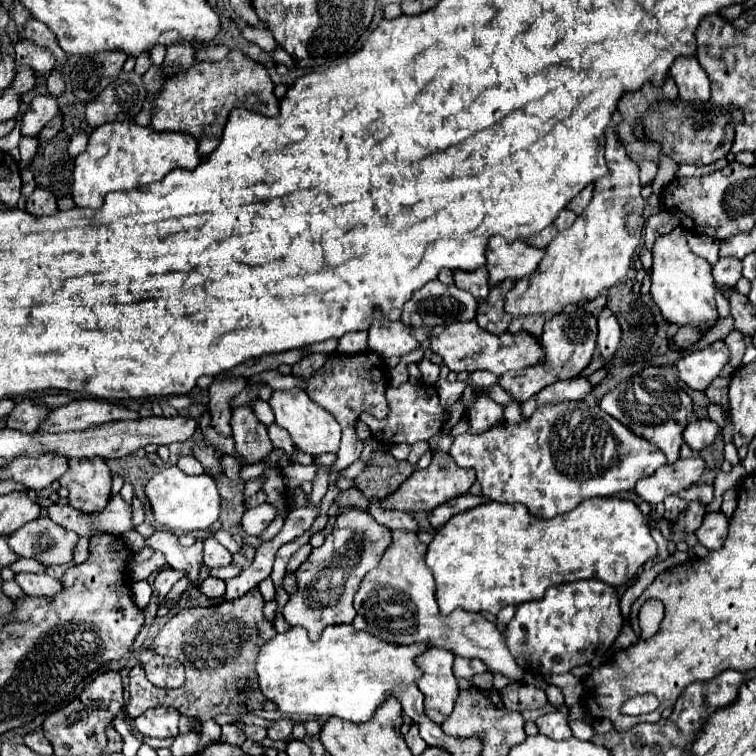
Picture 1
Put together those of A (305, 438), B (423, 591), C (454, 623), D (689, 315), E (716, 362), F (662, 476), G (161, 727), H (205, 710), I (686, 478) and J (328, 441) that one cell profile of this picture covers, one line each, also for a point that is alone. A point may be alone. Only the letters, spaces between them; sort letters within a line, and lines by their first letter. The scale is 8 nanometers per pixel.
A J
B C
D
E
F I
G
H

